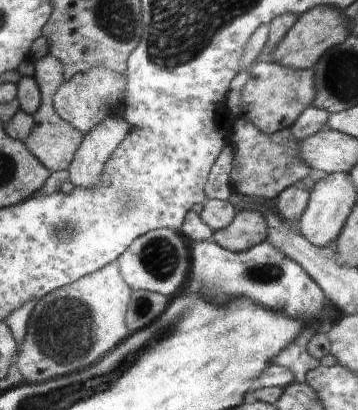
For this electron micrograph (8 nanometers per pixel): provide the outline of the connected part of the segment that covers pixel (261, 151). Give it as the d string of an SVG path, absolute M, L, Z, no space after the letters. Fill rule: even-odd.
M237 117L233 123L232 145L235 149L229 185L236 195L274 201L280 193L310 173L310 167L299 157L300 143L289 128L267 134L244 117Z

